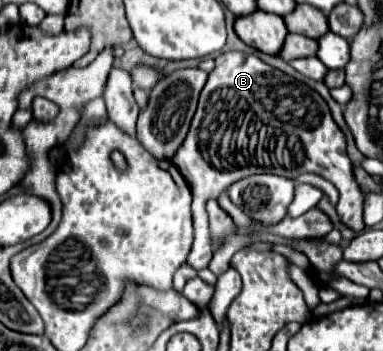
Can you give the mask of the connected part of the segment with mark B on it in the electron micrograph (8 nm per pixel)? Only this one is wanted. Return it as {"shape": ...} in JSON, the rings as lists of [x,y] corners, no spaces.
{"shape":[[[227,51],[215,59],[215,69],[209,73],[207,85],[201,91],[197,113],[191,121],[189,133],[183,145],[177,149],[175,157],[171,159],[175,167],[179,167],[183,179],[187,181],[193,193],[193,225],[195,225],[195,241],[193,249],[187,257],[187,265],[195,271],[201,271],[209,265],[213,257],[209,225],[207,225],[207,211],[205,205],[209,199],[217,199],[231,183],[245,179],[255,173],[273,173],[287,179],[297,179],[301,173],[315,173],[323,179],[331,181],[339,189],[339,203],[337,213],[341,221],[351,227],[353,231],[363,231],[363,193],[353,177],[353,165],[347,157],[347,141],[345,133],[333,121],[331,111],[325,99],[307,87],[305,83],[285,75],[279,69],[263,63],[255,55],[247,55],[241,51]]]}

